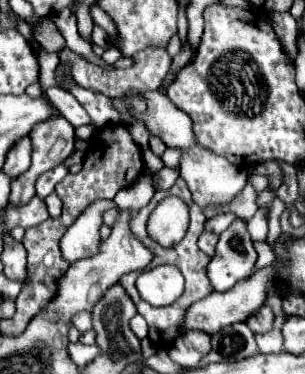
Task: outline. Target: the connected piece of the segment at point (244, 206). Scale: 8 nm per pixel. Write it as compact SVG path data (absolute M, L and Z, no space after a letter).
M248 183L248 185L242 189L240 197L234 197L234 199L232 199L230 203L226 203L226 205L216 205L216 207L206 207L206 209L210 209L210 211L204 211L206 219L212 219L212 217L222 215L222 213L236 213L238 217L250 221L252 215L258 211L256 191L254 191L254 187Z

